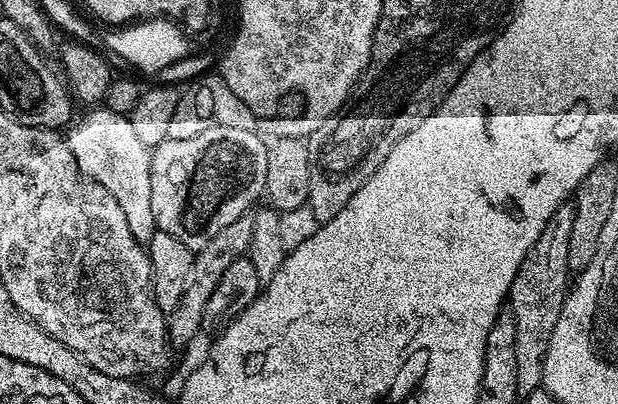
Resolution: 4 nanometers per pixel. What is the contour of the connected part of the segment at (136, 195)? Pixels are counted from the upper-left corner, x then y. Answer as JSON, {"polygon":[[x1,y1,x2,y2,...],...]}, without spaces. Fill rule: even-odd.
{"polygon":[[96,106,84,117,77,119,67,129,66,139,80,171,88,179,98,182,122,206,126,222,130,222,130,234,141,246,158,231,154,222,154,210,150,210,150,158,152,153,138,139,131,119,117,112,111,112,106,106]]}

